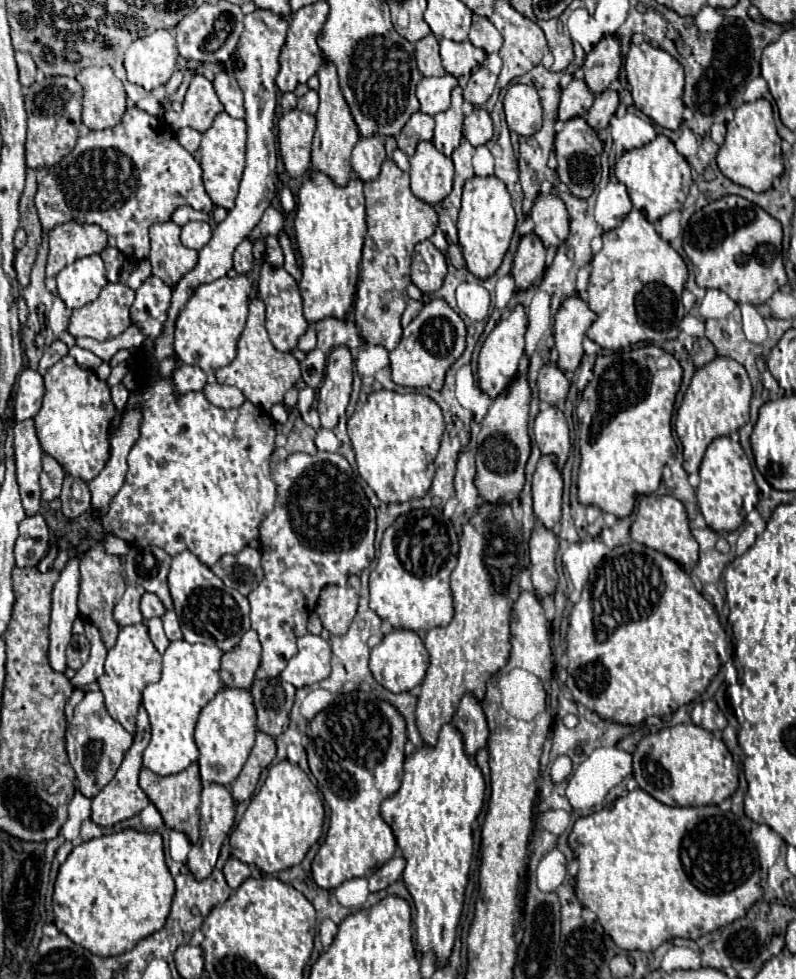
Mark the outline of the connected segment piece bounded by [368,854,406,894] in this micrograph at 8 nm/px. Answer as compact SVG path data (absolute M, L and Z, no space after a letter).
M396 854L388 864L384 864L382 868L378 868L378 870L370 876L370 880L368 880L368 888L370 888L370 892L376 894L376 892L388 888L390 884L394 884L396 880L400 880L404 866L406 866L404 858Z

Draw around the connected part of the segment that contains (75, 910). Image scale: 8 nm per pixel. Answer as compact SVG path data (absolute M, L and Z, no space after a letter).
M128 828L88 840L68 854L54 884L54 924L92 954L118 956L164 926L172 896L174 880L164 862L162 836Z

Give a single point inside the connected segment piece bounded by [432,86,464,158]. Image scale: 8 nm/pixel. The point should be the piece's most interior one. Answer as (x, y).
(448, 132)

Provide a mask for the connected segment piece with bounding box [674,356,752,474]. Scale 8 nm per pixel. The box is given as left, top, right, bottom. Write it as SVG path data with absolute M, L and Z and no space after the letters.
M716 356L710 364L696 370L684 394L684 400L680 402L674 422L674 430L684 446L684 470L688 474L698 472L704 452L714 438L728 436L748 422L750 398L752 398L752 386L748 374L744 366L738 364L736 360Z

